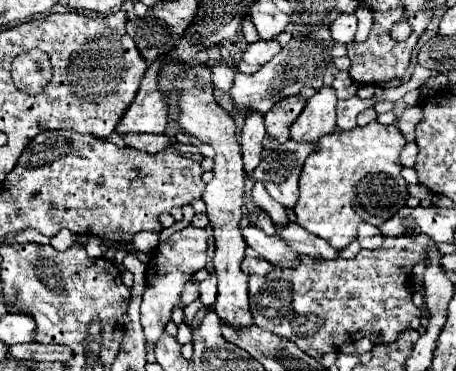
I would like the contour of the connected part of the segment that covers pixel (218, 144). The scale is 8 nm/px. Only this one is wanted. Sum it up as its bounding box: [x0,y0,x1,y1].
[176,64,252,326]

